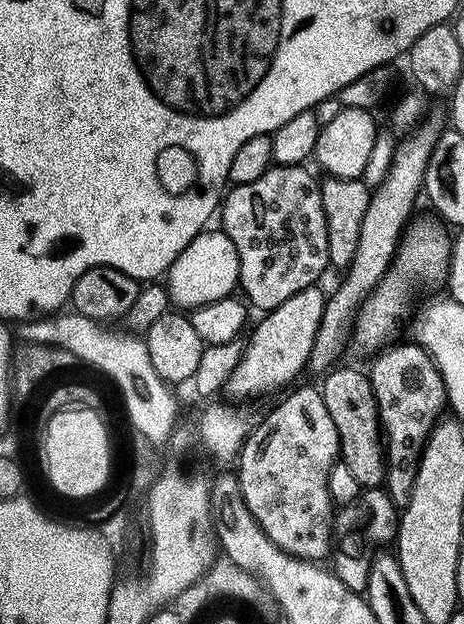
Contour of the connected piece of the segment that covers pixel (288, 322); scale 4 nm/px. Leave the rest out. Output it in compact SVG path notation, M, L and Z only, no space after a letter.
M312 286L293 294L293 298L288 298L286 302L281 302L281 306L266 313L262 317L264 320L255 329L250 329L251 341L247 348L245 344L233 374L227 379L226 395L243 400L246 396L263 396L278 388L286 389L286 384L299 371L303 372L308 367L307 360L322 320L325 292L321 289Z

